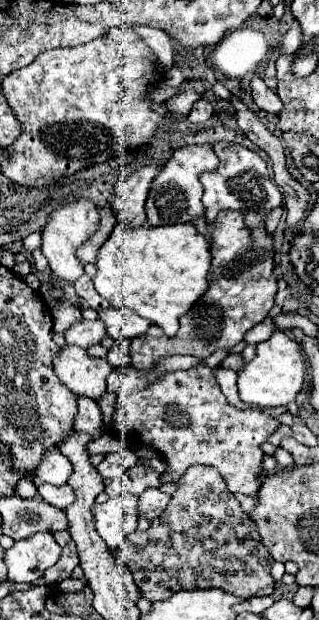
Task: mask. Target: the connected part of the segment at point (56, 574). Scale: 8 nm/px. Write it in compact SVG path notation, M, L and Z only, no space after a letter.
M62 531L62 533L54 533L54 537L58 539L58 545L62 547L62 555L58 559L58 563L50 569L46 569L42 573L42 579L48 583L48 585L56 585L64 579L68 579L74 571L74 567L78 565L78 553L76 553L76 545L70 537L68 531Z

